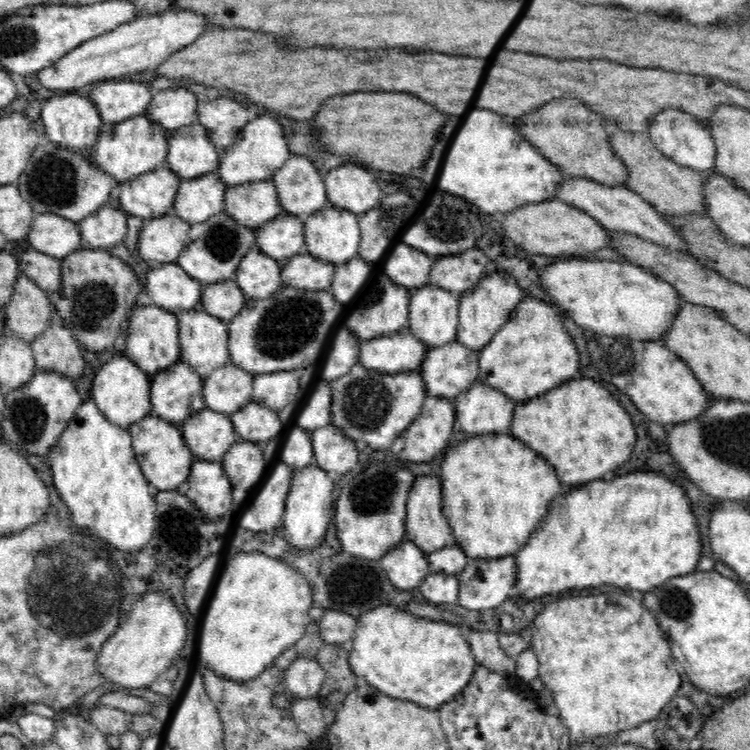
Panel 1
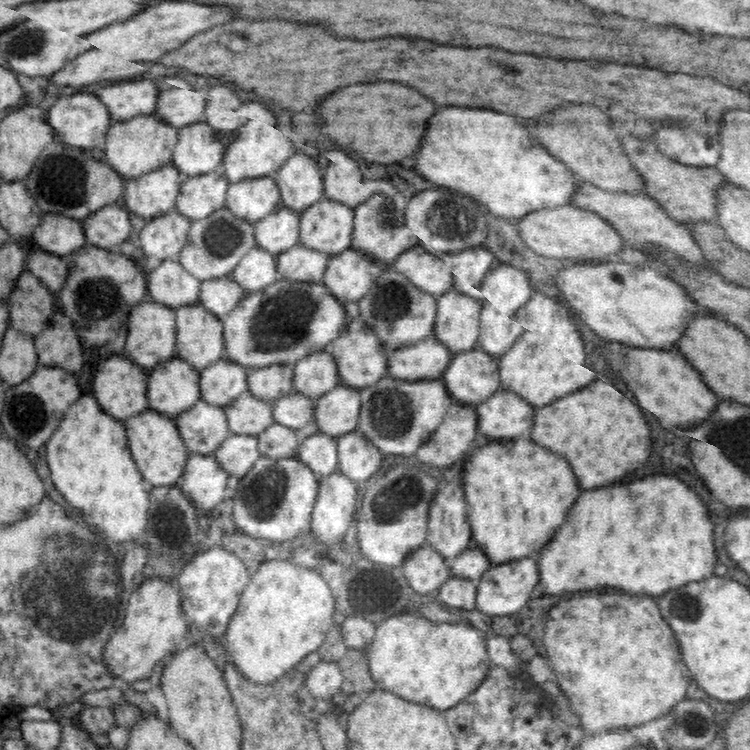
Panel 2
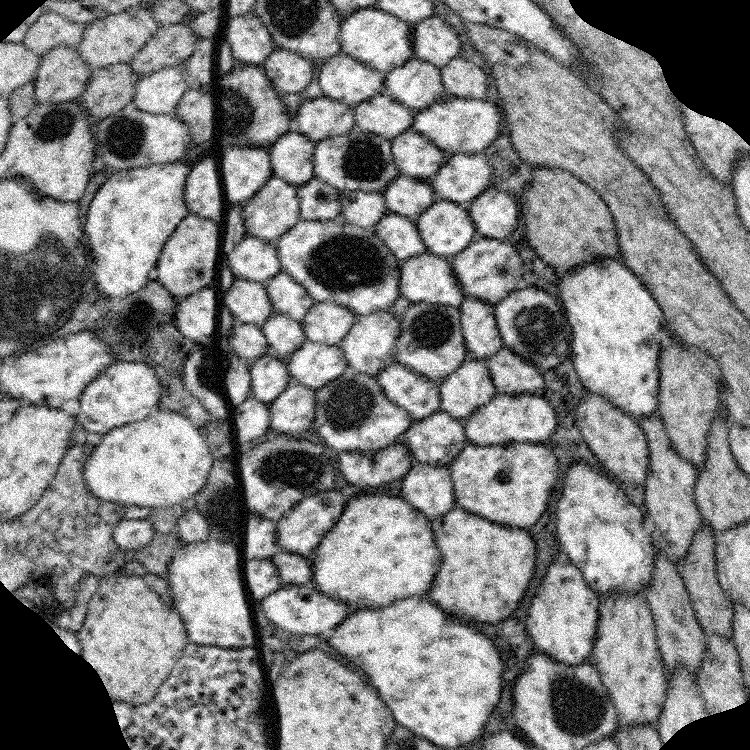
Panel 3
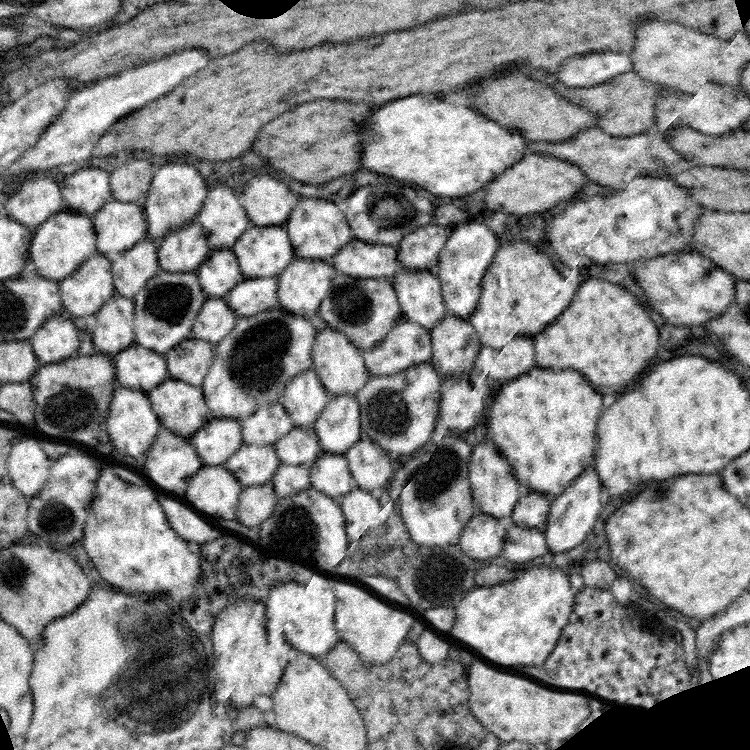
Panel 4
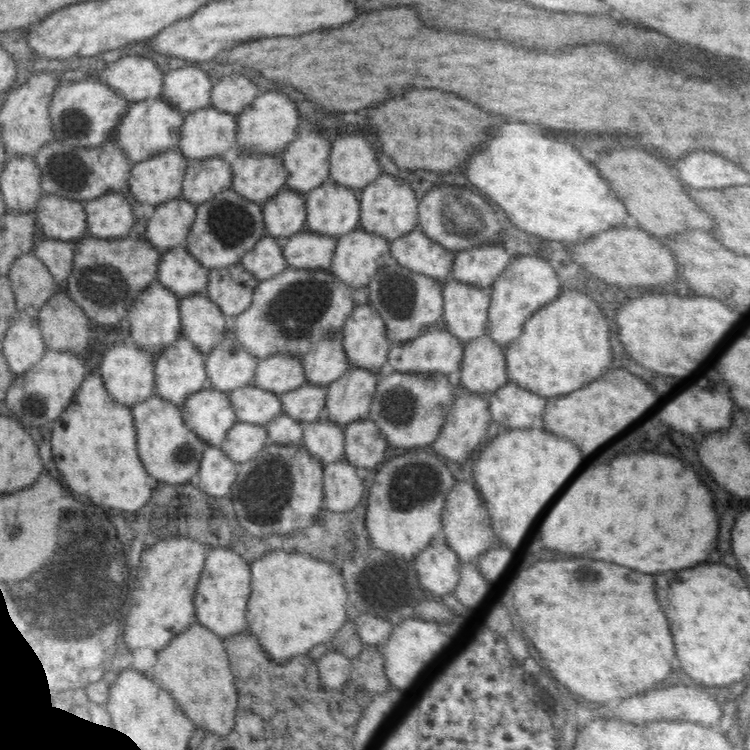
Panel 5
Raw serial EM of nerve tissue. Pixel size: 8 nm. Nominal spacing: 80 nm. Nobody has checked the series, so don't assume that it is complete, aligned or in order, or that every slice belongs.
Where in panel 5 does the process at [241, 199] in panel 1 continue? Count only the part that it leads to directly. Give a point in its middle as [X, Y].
[258, 178]

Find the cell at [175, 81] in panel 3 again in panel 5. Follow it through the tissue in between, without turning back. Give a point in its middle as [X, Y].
[23, 346]

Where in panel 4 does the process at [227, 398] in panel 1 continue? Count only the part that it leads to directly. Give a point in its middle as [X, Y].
[218, 440]

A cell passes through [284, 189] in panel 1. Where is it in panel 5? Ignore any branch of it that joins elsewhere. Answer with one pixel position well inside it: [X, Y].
[308, 161]

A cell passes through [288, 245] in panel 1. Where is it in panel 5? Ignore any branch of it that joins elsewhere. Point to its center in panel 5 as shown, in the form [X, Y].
[284, 215]

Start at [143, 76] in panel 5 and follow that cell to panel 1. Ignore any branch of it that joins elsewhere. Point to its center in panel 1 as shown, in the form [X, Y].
[117, 100]

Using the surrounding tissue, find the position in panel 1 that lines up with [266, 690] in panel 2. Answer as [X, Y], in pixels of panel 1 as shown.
[244, 678]

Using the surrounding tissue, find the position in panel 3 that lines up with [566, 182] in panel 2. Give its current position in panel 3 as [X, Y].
[644, 391]

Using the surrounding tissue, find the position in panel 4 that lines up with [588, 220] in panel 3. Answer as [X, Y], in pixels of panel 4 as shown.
[309, 126]

